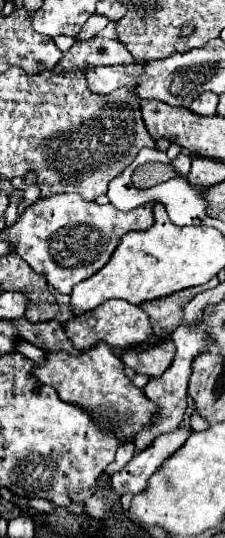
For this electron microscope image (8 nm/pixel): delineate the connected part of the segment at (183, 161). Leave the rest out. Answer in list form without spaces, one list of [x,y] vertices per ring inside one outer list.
[[[181,153],[181,155],[172,162],[172,166],[177,173],[181,173],[183,177],[187,177],[187,173],[189,173],[189,169],[191,169],[191,161],[193,161],[191,155]]]

